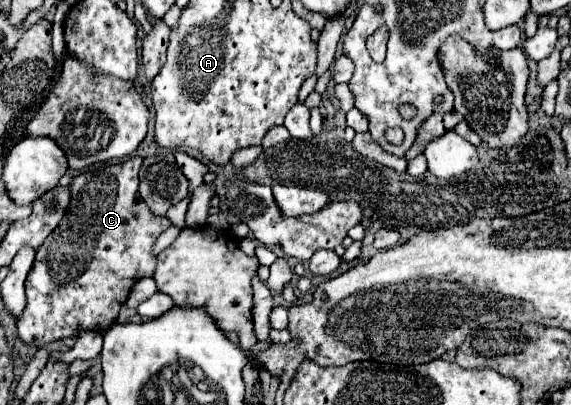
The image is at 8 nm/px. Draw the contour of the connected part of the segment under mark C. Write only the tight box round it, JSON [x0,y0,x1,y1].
[18,158,170,348]

